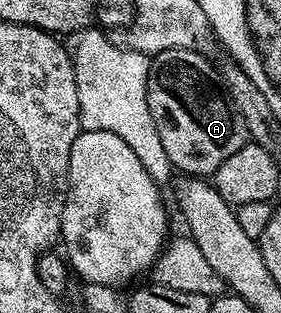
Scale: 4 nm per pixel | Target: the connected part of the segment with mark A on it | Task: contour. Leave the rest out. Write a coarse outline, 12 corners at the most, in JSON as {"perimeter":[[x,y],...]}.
{"perimeter":[[194,48],[154,53],[149,114],[172,169],[210,177],[249,140]]}

